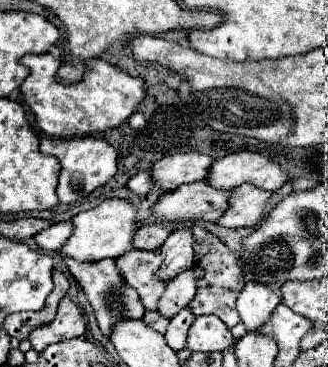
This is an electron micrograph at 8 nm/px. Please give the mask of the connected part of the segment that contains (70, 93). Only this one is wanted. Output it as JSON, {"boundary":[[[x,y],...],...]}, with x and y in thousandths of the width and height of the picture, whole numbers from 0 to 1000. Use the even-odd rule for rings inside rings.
{"boundary":[[[146,144],[73,150],[61,155],[61,172],[91,188],[91,204],[61,232],[67,270],[104,308],[116,351],[152,373],[213,379],[360,346],[415,302],[439,264],[439,221],[427,210],[396,210],[384,193],[323,166],[262,172],[256,210],[238,221],[238,232],[183,232],[165,215],[183,161]]]}

